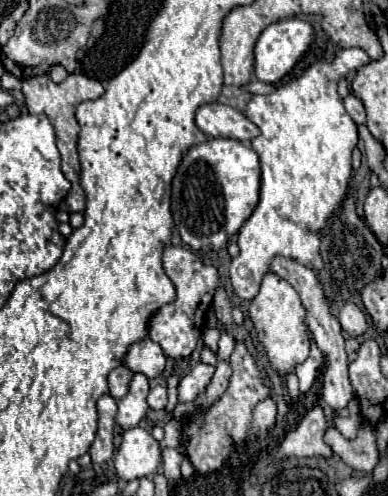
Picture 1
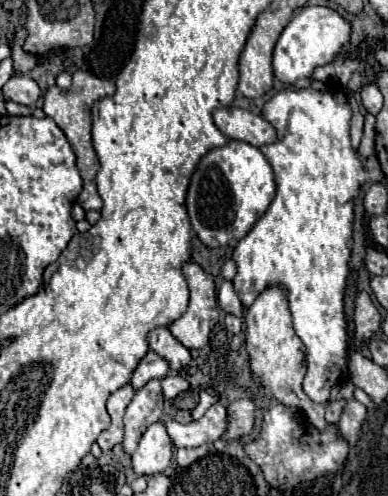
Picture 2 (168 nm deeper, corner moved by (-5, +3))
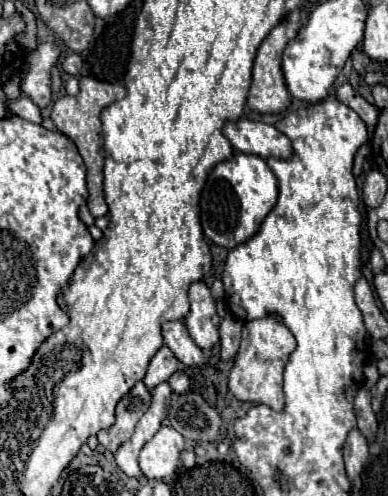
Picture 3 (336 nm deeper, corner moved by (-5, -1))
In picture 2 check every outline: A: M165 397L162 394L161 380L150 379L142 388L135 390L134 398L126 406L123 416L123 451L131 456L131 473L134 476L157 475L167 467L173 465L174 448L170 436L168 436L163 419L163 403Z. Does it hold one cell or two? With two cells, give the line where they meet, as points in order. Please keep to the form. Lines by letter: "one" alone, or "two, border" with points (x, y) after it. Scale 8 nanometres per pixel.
A: two, border (161, 421), (153, 422), (141, 434), (131, 456)

